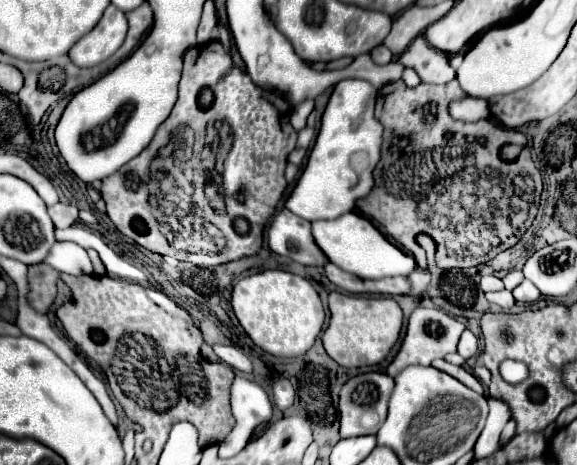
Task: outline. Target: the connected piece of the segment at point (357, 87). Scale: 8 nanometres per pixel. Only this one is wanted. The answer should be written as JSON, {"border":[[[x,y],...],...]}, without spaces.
{"border":[[[344,79],[334,85],[334,91],[324,109],[316,143],[308,163],[286,199],[286,209],[306,221],[334,219],[356,208],[356,201],[372,190],[372,169],[380,159],[382,125],[374,119],[376,89],[362,79]]]}

